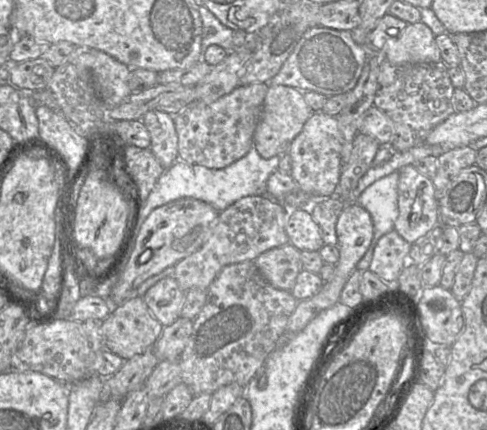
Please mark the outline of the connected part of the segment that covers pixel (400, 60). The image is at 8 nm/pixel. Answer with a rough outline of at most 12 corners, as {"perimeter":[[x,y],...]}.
{"perimeter":[[407,24],[380,52],[393,64],[440,63],[432,30]]}

